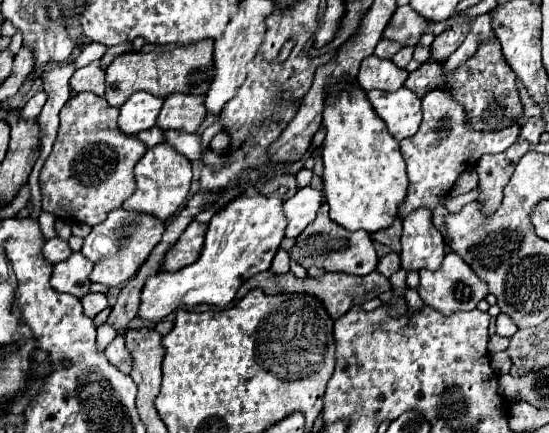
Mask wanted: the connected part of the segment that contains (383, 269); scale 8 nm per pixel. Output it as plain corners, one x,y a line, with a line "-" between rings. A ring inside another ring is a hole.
391,252
391,254
387,254
385,258
381,258
379,260
379,266
377,266
377,272
381,272
383,276
387,276
387,278
391,278
397,270
401,268
401,262
399,262
399,254
395,254
395,252

